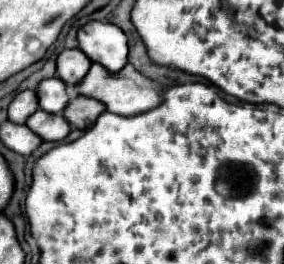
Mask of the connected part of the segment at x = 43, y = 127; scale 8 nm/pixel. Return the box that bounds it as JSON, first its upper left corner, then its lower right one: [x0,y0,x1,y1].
[26,109,70,141]

